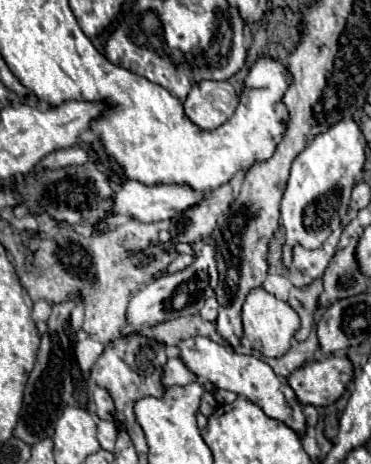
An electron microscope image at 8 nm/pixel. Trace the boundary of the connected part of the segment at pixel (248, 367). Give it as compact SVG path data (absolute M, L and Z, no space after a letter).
M196 336L196 338L188 338L188 340L182 340L178 344L180 348L180 358L184 360L184 364L196 374L196 376L202 376L206 380L210 380L216 388L222 388L222 390L230 390L234 394L242 394L246 396L250 402L258 404L262 408L262 412L270 418L276 418L280 422L284 422L288 428L292 428L300 438L306 434L308 426L306 426L306 418L302 414L302 406L300 402L296 400L296 394L294 390L280 382L278 376L274 374L274 370L254 358L254 356L248 356L248 354L238 354L234 352L230 346L222 346L222 344L216 344L212 342L210 338L204 338L204 336Z

